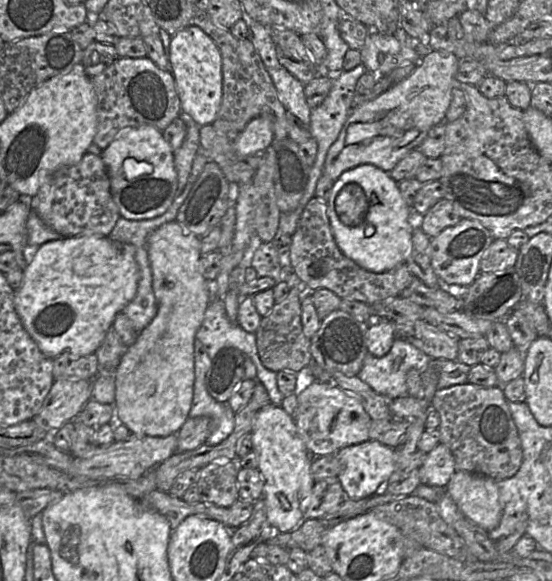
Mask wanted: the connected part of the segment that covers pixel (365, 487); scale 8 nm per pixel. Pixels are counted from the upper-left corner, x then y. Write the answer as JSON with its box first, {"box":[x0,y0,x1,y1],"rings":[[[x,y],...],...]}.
{"box":[336,440,426,499],"rings":[[[368,440],[360,444],[344,447],[336,453],[339,462],[337,478],[348,499],[369,498],[375,494],[385,493],[383,487],[395,471],[418,469],[423,464],[426,454],[415,451],[410,455],[399,455],[394,448],[376,440]]]}

